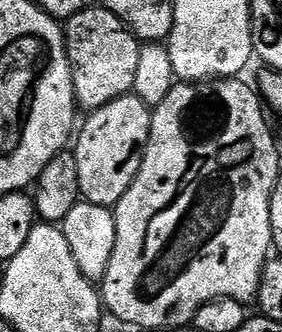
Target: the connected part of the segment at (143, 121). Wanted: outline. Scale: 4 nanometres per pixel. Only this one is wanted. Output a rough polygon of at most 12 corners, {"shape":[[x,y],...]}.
{"shape":[[102,106],[74,140],[80,195],[112,208],[130,190],[152,109]]}

